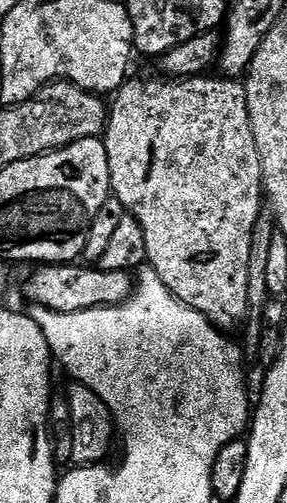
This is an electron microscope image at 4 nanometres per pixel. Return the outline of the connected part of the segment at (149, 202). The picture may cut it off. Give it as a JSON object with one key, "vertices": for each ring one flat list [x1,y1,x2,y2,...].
{"vertices":[[210,74,192,75,190,77,163,77,156,83,142,83,132,78,123,84,114,96,115,107,110,108,109,118,105,128,105,142,109,153,109,169,111,182,116,188,123,187,124,196,131,195,134,214,145,229,147,242,147,257,150,266,157,272,165,286,196,311,203,312,220,328,228,329,234,323,243,323,251,311,251,254,257,251,257,228,264,214,265,176,263,161,259,156,255,130,249,115,249,101,246,86,235,77,218,77,210,79]]}

